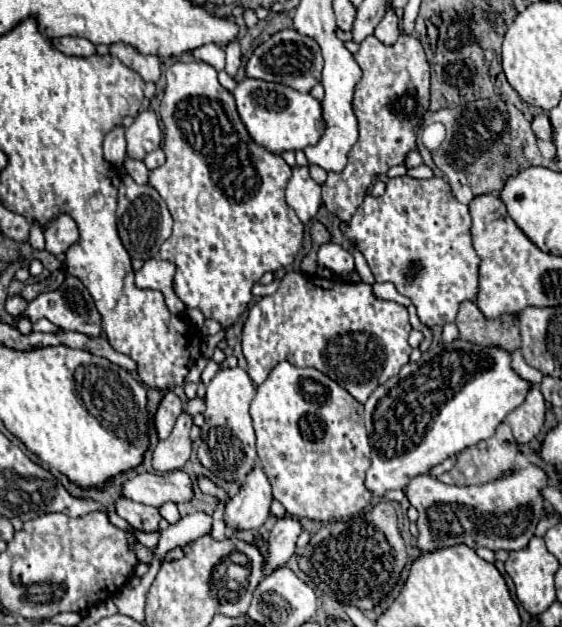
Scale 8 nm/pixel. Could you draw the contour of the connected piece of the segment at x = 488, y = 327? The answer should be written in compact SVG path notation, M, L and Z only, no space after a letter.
M465 301L459 307L457 319L459 337L479 345L499 345L507 351L515 351L521 345L517 317L511 313L503 313L497 319L487 319L477 303Z

